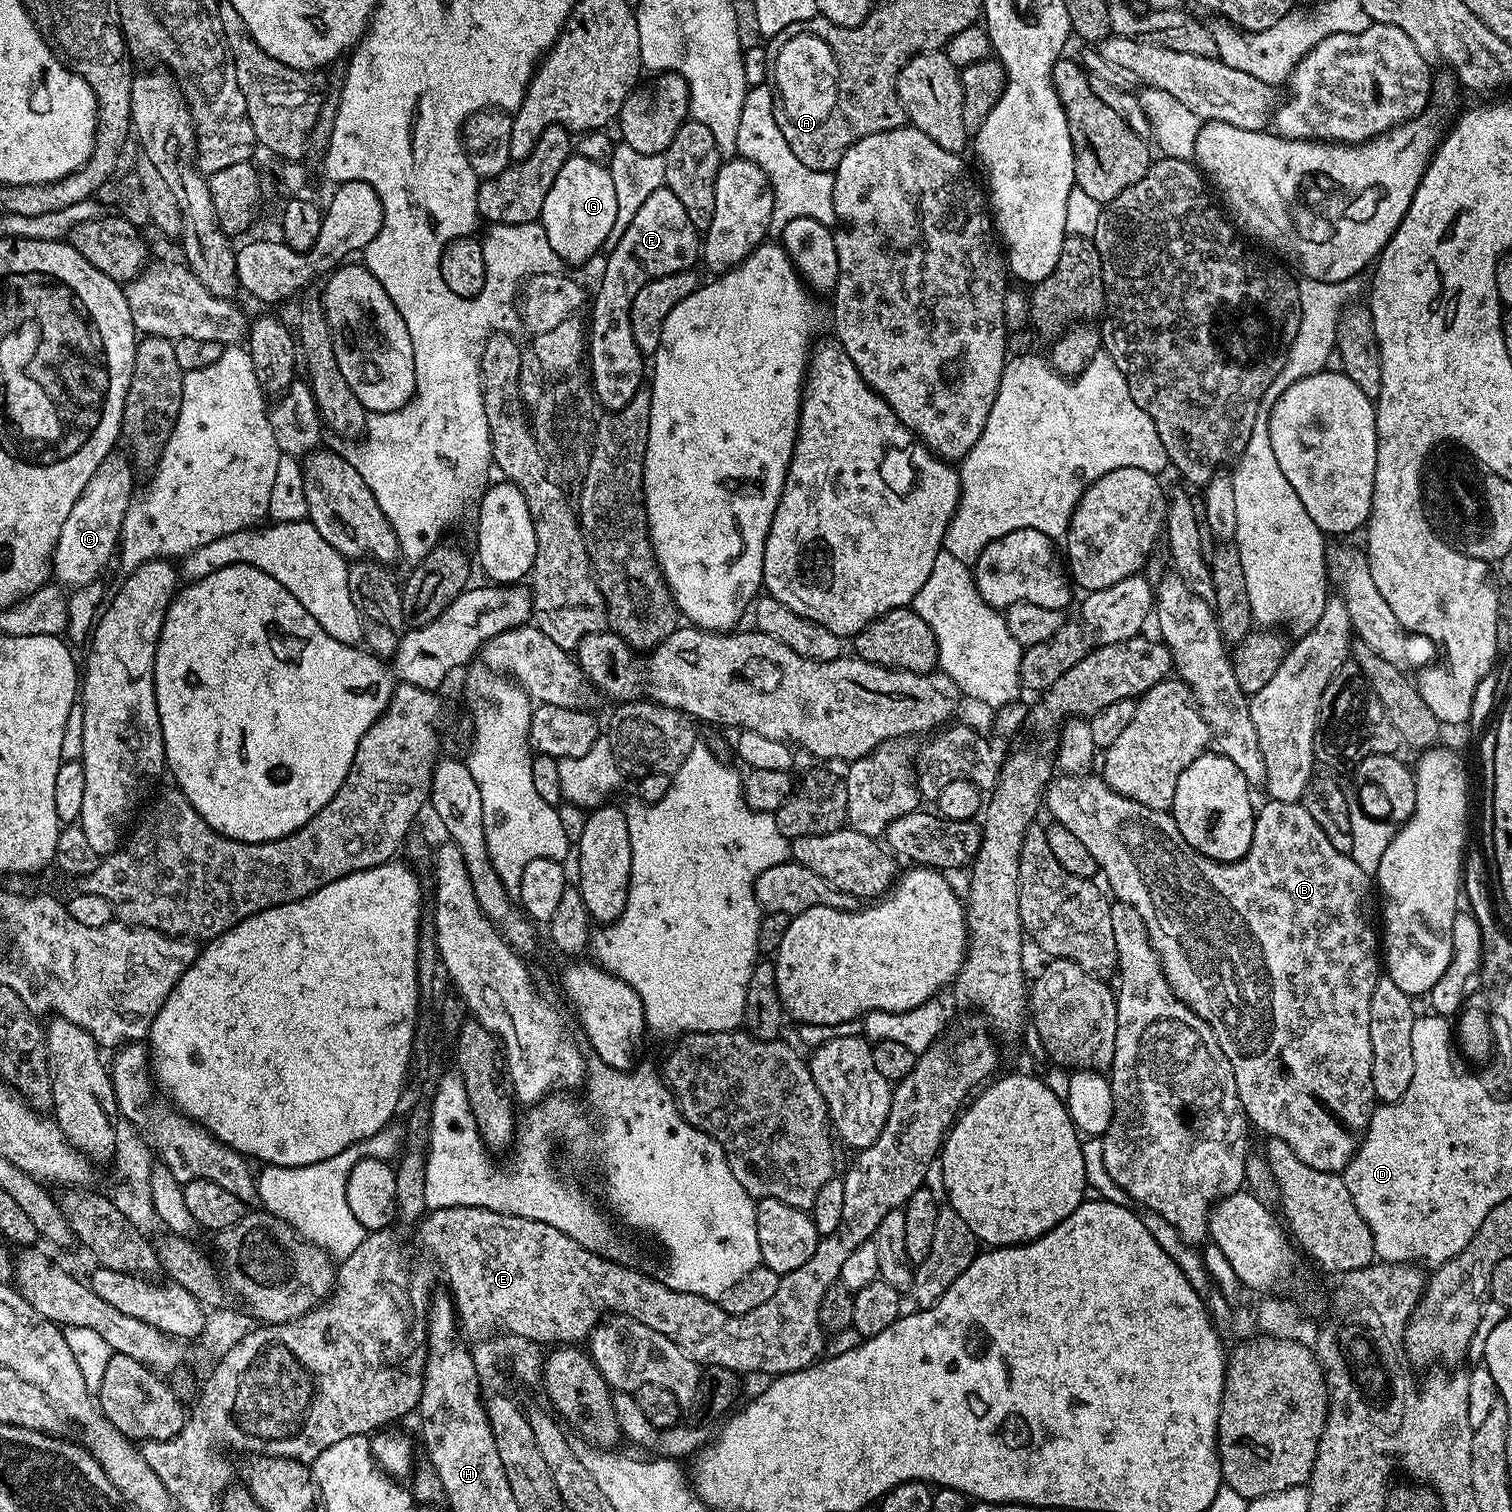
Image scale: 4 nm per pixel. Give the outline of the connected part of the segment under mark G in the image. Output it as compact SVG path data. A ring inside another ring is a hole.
M573 154L563 164L558 177L554 180L554 185L546 194L539 222L546 232L554 253L560 256L565 265L570 266L570 264L582 264L588 261L599 249L605 247L605 242L614 227L617 212L616 191L609 167L605 163L593 160L589 155Z

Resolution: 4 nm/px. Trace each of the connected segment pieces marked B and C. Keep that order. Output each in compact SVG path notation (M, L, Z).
M1057 775L1049 783L1042 800L1046 805L1046 812L1048 808L1049 814L1053 816L1051 819L1066 830L1070 830L1070 834L1077 835L1086 845L1086 850L1094 854L1097 869L1102 876L1104 872L1109 886L1112 887L1111 895L1119 903L1134 906L1134 910L1142 914L1142 922L1146 926L1154 950L1160 956L1160 964L1164 967L1164 973L1173 992L1180 1001L1193 1008L1212 1027L1218 1038L1218 1046L1222 1046L1222 1054L1230 1058L1244 1115L1255 1127L1257 1124L1265 1132L1265 1137L1286 1142L1286 1146L1295 1150L1298 1158L1306 1162L1306 1166L1314 1166L1314 1170L1323 1172L1343 1173L1344 1167L1352 1160L1352 1153L1360 1144L1360 1137L1368 1128L1372 1109L1378 1104L1372 1085L1370 998L1373 997L1374 986L1380 979L1378 973L1380 956L1377 950L1380 936L1377 923L1376 926L1374 924L1376 894L1371 875L1362 870L1360 864L1354 862L1349 853L1340 852L1331 845L1318 822L1315 822L1310 812L1299 801L1294 803L1278 802L1274 799L1266 801L1267 803L1256 812L1250 850L1240 860L1218 861L1194 850L1186 842L1178 824L1168 812L1150 810L1150 806L1142 806L1142 802L1126 798L1122 793L1115 792L1099 775Z
M113 450L102 458L102 466L98 466L90 482L86 482L86 490L78 494L78 502L74 502L74 510L70 510L70 515L66 517L62 534L52 552L50 572L57 585L68 590L85 588L97 579L96 575L111 560L113 563L120 543L122 522L134 503L132 468L134 464L127 451Z

